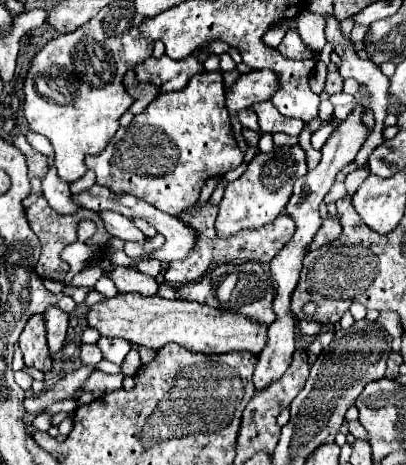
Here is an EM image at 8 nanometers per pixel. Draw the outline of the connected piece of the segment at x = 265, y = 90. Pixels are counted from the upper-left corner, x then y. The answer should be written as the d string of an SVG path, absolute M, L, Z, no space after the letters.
M252 70L248 74L240 74L236 78L236 82L230 86L230 90L226 92L226 108L230 112L230 120L232 120L232 128L234 128L235 138L239 148L245 155L247 152L247 144L241 134L242 124L236 118L236 112L250 108L256 102L268 100L274 90L276 90L276 76L270 70Z

